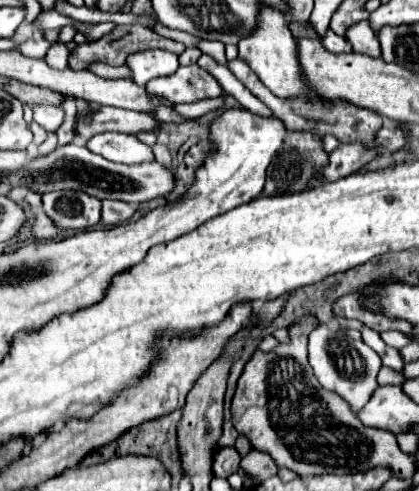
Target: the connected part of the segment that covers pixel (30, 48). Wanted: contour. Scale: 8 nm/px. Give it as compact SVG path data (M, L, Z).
M36 29L36 31L34 31L34 35L32 35L32 39L24 41L24 43L20 45L20 51L22 51L24 55L28 55L28 57L42 59L42 57L46 55L48 47L50 47L50 43L42 37L42 31L40 31L40 29Z

